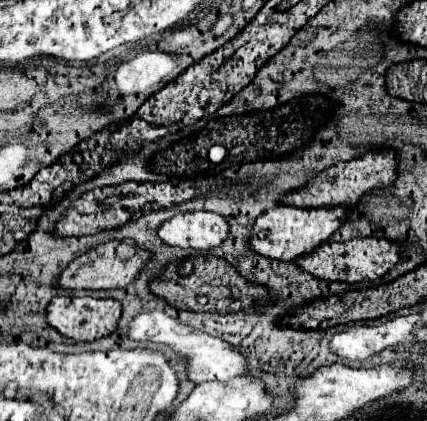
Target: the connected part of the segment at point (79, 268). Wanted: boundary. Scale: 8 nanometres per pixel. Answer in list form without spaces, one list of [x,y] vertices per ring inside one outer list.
[[[119,241],[103,243],[103,245],[99,245],[99,247],[95,247],[87,253],[83,253],[75,261],[71,261],[67,265],[67,269],[59,275],[59,285],[63,285],[65,289],[117,289],[117,287],[127,287],[131,281],[137,281],[139,275],[141,275],[143,265],[153,259],[153,253],[149,253],[147,249],[143,249],[135,241],[131,241],[131,245],[135,247],[137,253],[131,259],[121,261],[115,255],[117,245],[119,245]]]

